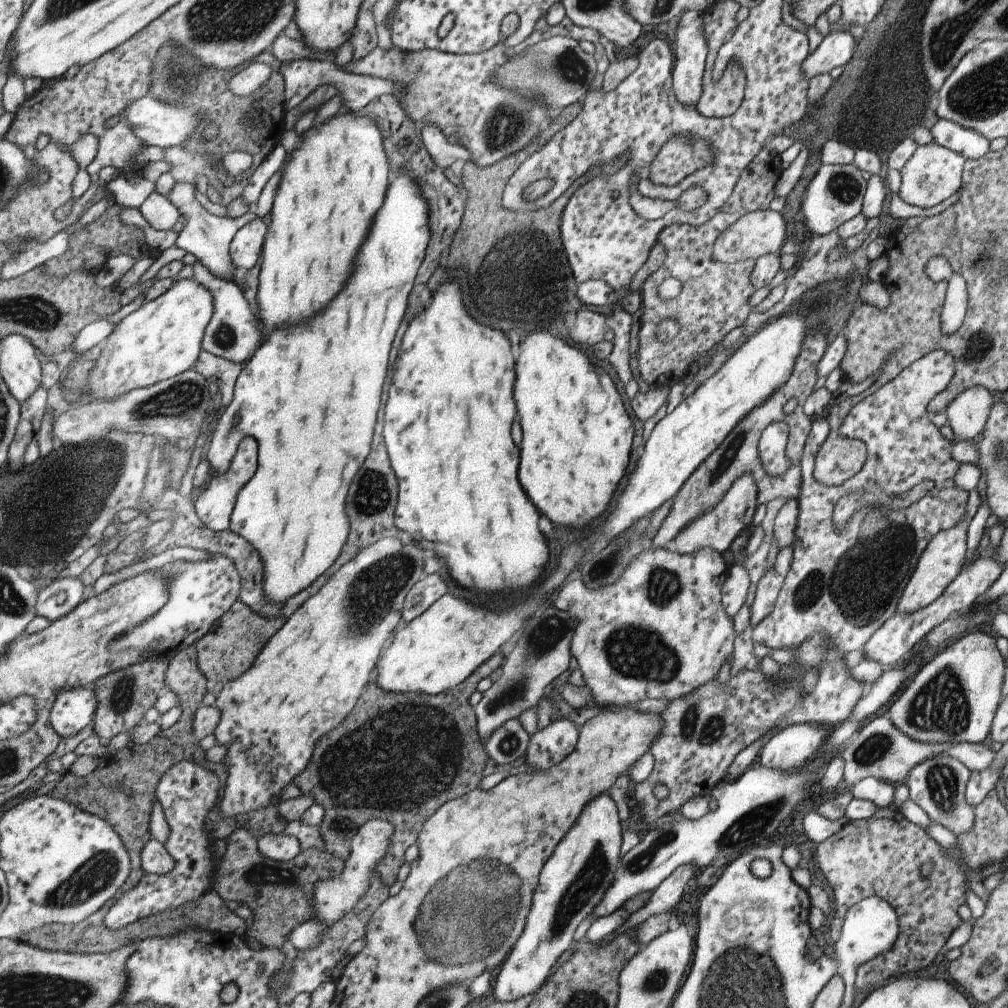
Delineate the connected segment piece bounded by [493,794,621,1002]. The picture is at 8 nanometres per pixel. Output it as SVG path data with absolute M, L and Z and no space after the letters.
M599 795L583 807L577 820L562 836L560 842L553 849L551 856L541 867L522 933L510 948L504 962L499 966L499 972L497 972L497 978L495 978L495 984L493 984L495 1001L511 1002L537 990L545 980L549 968L555 964L561 953L573 946L571 938L573 938L573 931L577 928L577 924L590 914L593 907L600 901L605 889L613 880L620 859L620 844L621 826L619 825L619 819L617 819L615 804L607 795Z

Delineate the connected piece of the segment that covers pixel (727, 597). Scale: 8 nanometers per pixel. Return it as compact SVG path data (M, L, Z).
M732 564L721 585L721 606L727 616L732 616L744 605L745 594L749 588L749 576L741 565Z

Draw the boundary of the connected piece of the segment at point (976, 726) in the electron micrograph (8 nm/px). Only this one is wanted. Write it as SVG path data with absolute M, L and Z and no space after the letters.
M982 631L969 632L925 659L918 672L895 696L895 700L885 713L893 726L919 742L987 742L990 724L1001 700L1000 692L1004 679L1003 658L995 647L995 640L995 637L987 636Z

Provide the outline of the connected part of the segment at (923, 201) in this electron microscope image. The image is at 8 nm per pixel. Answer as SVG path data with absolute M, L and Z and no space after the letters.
M930 142L923 146L916 146L909 160L905 162L900 170L901 185L897 196L913 206L929 208L939 204L948 196L951 196L961 184L962 168L964 158L951 149Z

